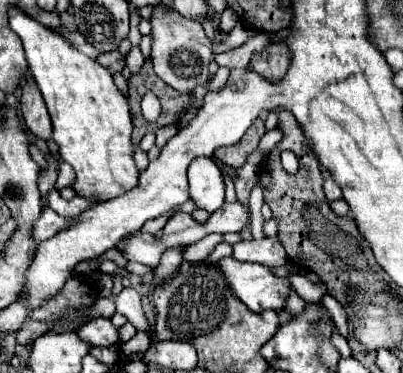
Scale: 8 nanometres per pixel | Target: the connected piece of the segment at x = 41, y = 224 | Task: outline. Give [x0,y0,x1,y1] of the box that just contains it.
[32,207,70,243]

